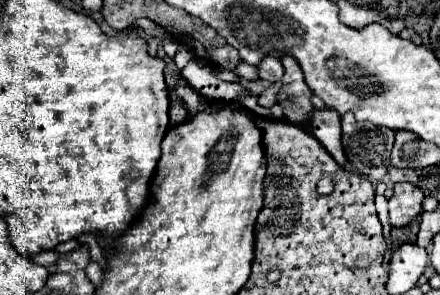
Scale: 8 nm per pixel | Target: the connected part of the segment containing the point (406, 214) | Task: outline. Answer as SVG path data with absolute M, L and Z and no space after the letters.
M394 184L394 196L388 200L390 226L402 228L414 222L422 214L422 200L424 194L420 194L420 188L416 188L414 184Z

